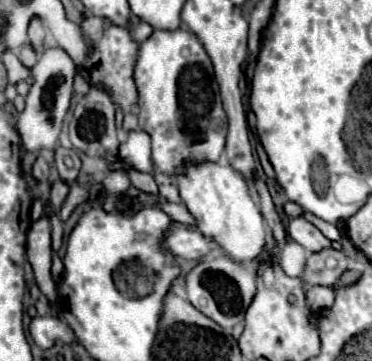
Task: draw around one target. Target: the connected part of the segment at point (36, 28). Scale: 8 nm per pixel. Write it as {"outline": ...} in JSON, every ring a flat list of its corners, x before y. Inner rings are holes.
{"outline":[[35,17,35,19,31,19,31,23,29,23,29,41,33,43,33,49,37,51,37,53,41,53,41,49,43,49,43,41,45,41,45,35,47,35,47,29,43,27,43,21,39,19,39,17]]}

